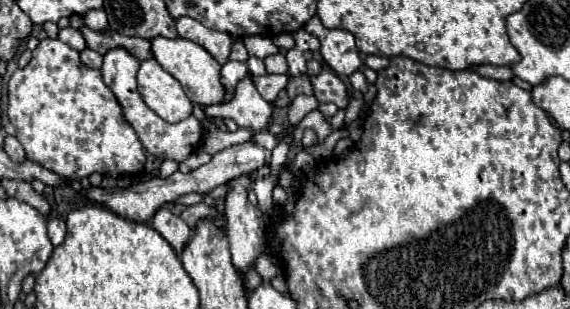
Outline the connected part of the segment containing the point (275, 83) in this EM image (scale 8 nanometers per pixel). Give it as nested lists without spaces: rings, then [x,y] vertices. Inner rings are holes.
[[[261,75],[255,77],[255,87],[267,103],[273,103],[287,85],[287,75]]]

